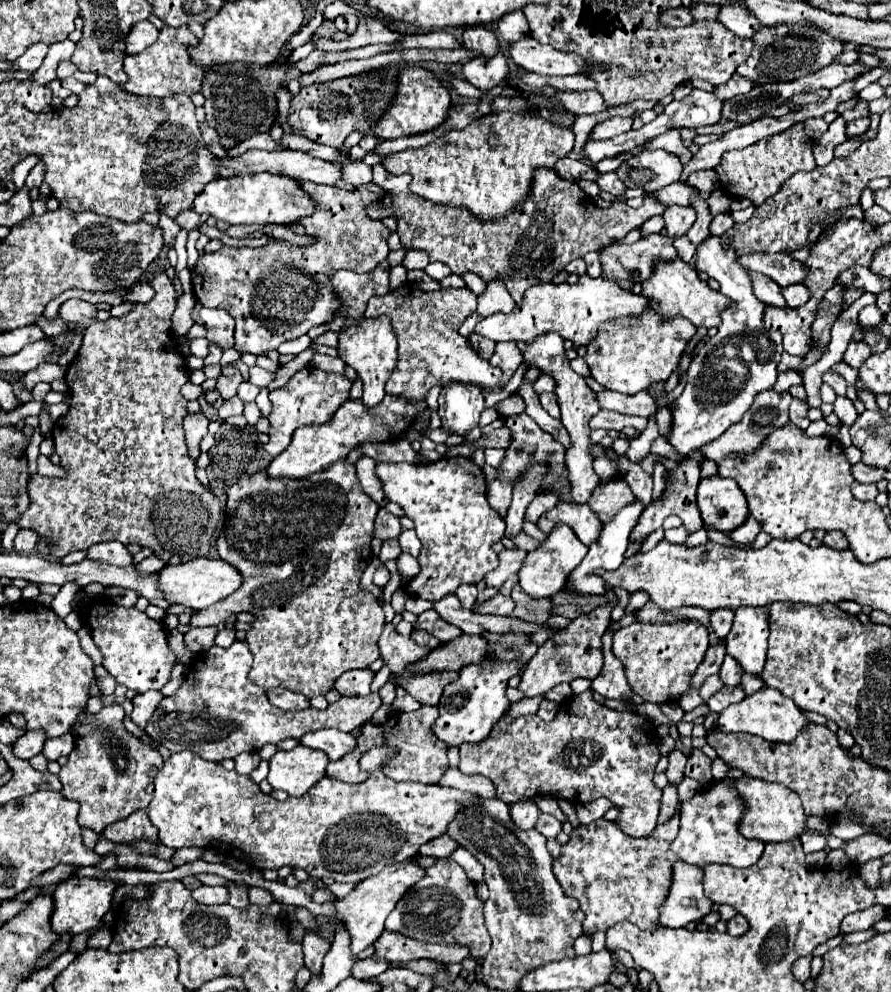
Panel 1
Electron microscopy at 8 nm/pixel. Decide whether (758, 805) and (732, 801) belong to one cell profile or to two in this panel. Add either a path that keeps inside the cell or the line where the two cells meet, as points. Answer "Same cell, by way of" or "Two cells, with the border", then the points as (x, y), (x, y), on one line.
Two cells, with the border (736, 780), (737, 791), (745, 798), (748, 805), (745, 816), (740, 822), (741, 835), (747, 839), (759, 839), (759, 841), (764, 841), (766, 844)

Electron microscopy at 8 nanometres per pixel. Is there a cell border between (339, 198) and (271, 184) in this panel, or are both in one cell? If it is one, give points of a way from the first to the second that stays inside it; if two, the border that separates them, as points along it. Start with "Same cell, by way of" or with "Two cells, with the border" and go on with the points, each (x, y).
Two cells, with the border (299, 182), (301, 189), (309, 195), (314, 203), (314, 213), (311, 216), (302, 218), (299, 222)

